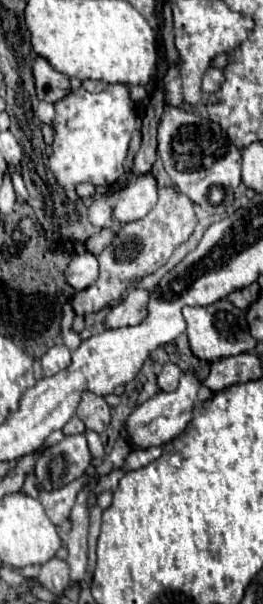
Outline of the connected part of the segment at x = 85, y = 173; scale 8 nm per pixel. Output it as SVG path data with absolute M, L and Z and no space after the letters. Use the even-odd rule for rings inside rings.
M108 85L100 93L88 93L76 89L56 103L56 119L52 123L56 135L52 143L52 155L48 157L48 169L62 185L66 193L75 194L76 185L112 185L124 173L124 159L128 143L136 127L136 115L132 109L128 87Z

